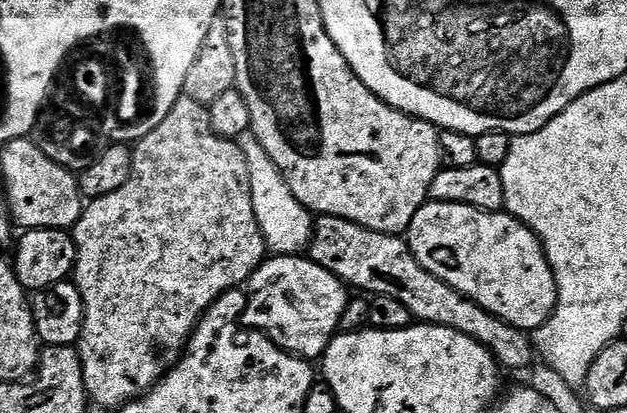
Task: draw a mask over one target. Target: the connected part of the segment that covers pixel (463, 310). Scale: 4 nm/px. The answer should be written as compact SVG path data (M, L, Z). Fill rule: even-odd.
M318 216L307 256L319 267L331 271L331 275L345 282L346 286L354 290L357 288L362 294L399 299L399 303L403 303L403 307L407 307L418 322L451 327L455 331L463 331L463 335L471 335L471 339L483 343L483 347L491 351L502 370L525 369L535 361L533 339L526 330L517 329L491 315L491 311L479 307L443 283L443 279L431 275L431 271L424 269L415 259L404 236L371 231L347 219Z

